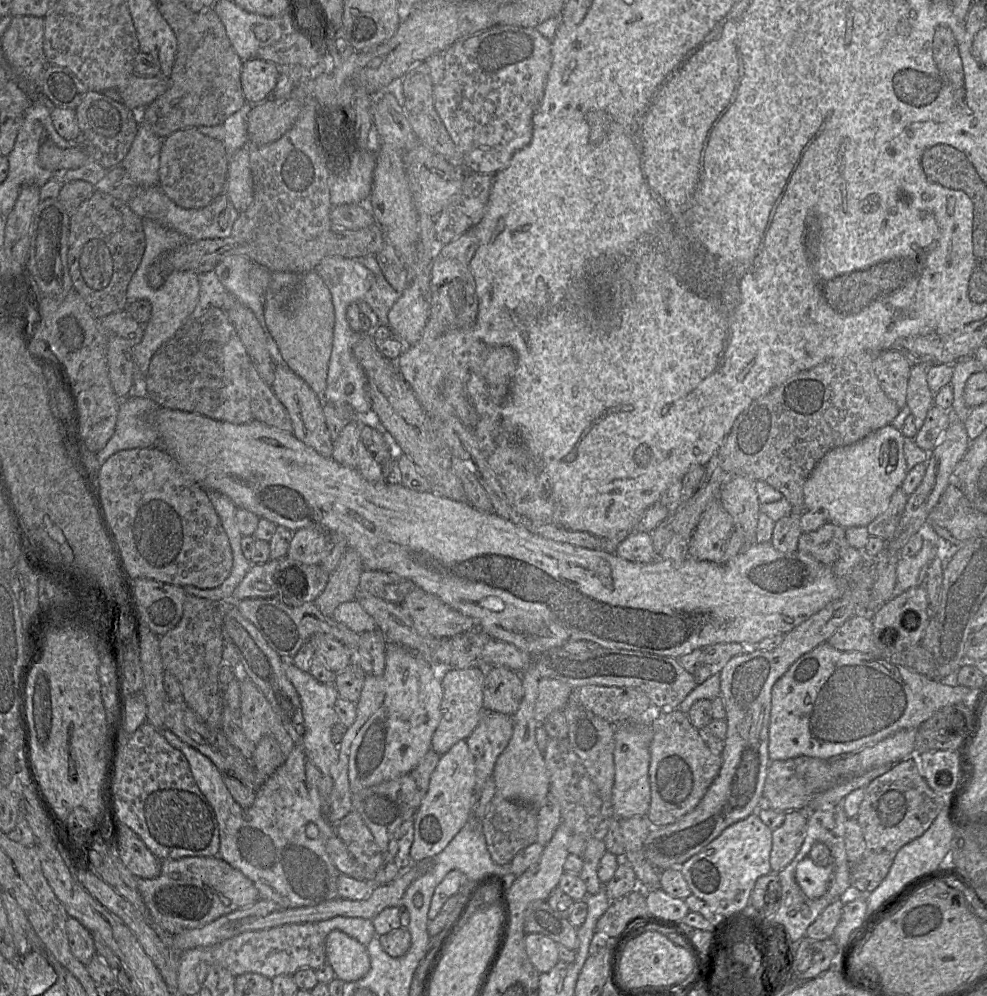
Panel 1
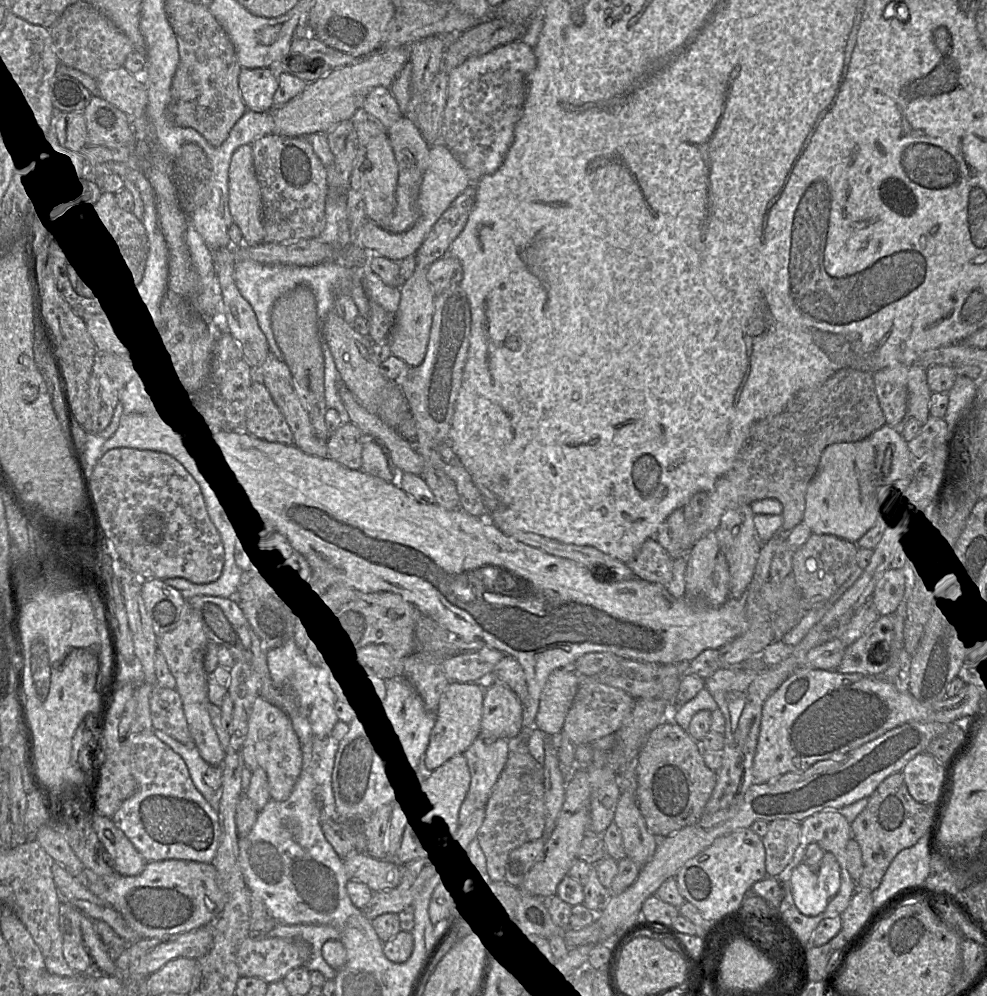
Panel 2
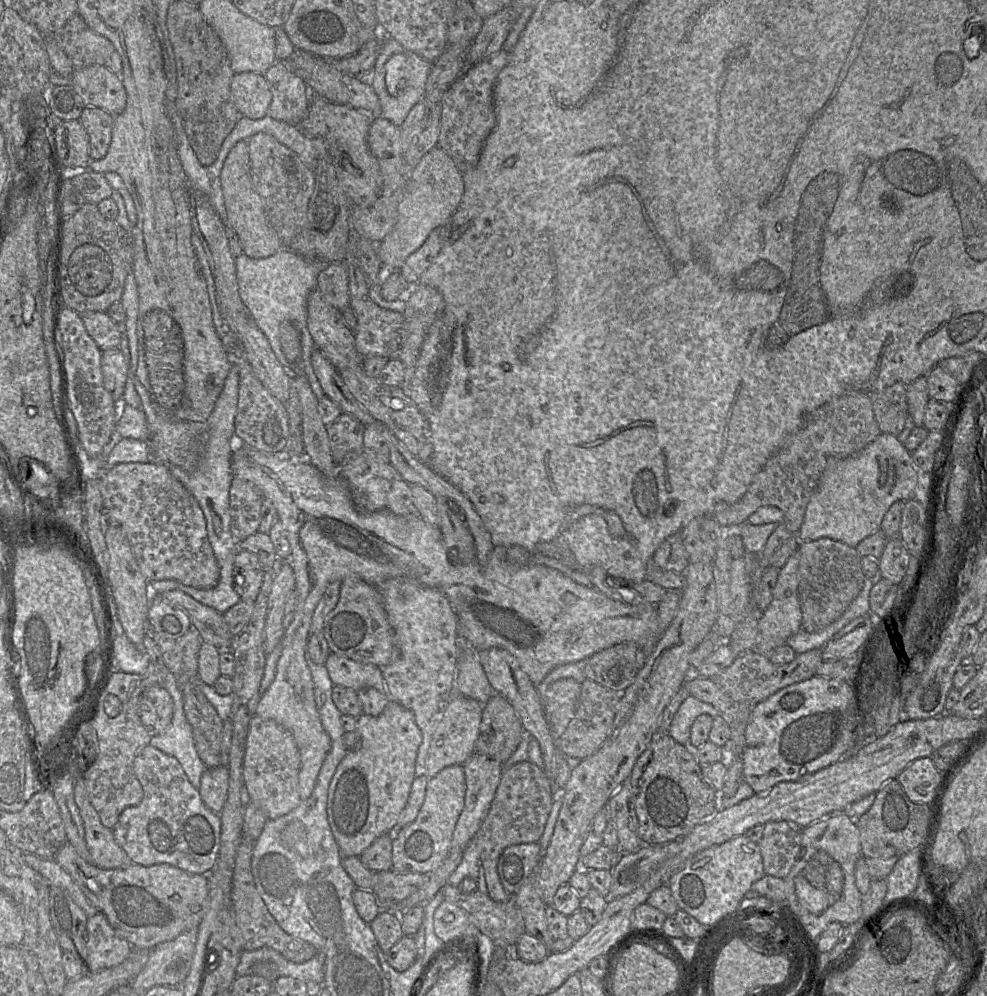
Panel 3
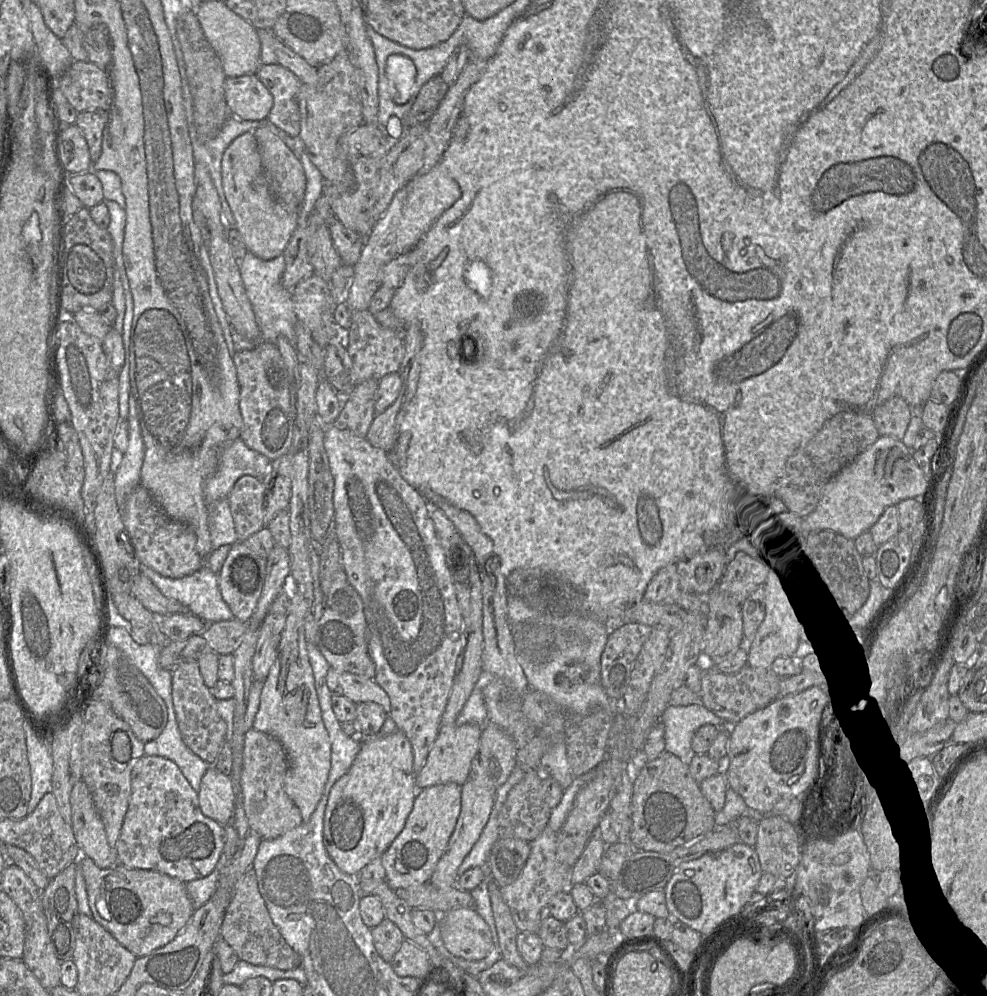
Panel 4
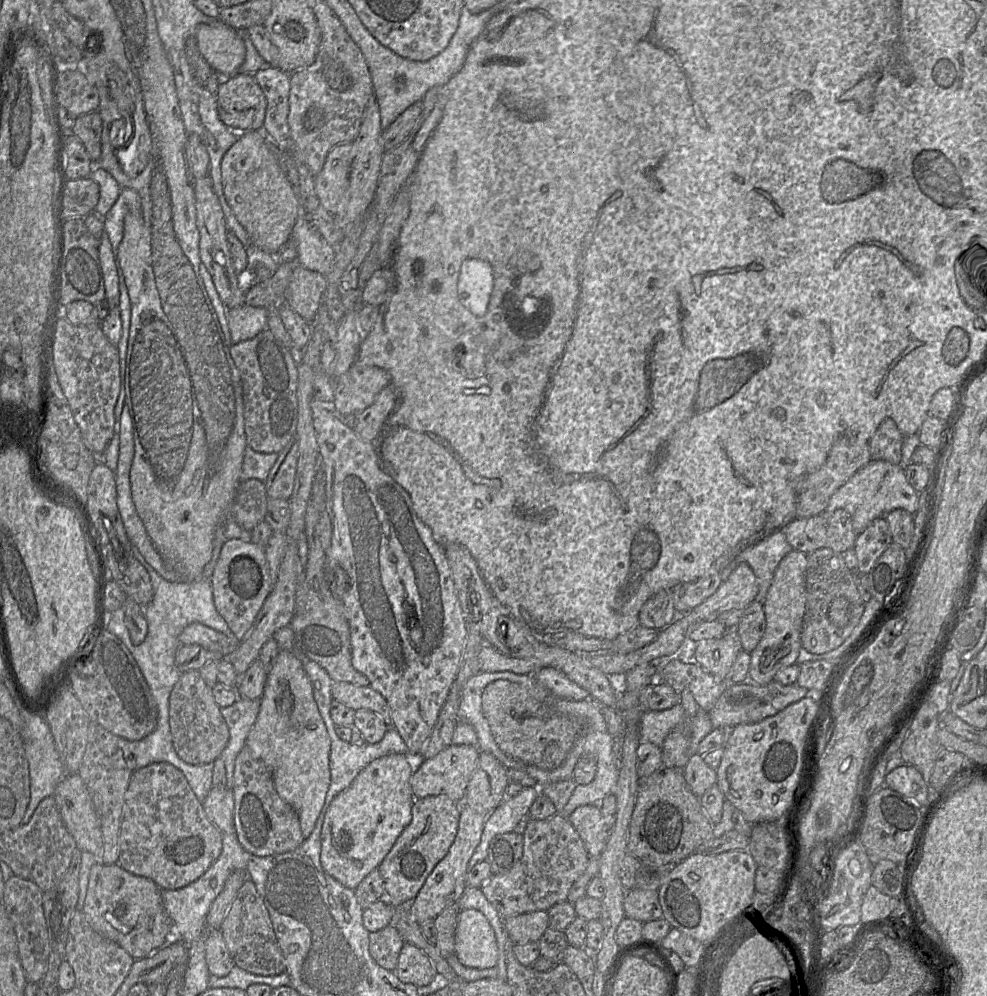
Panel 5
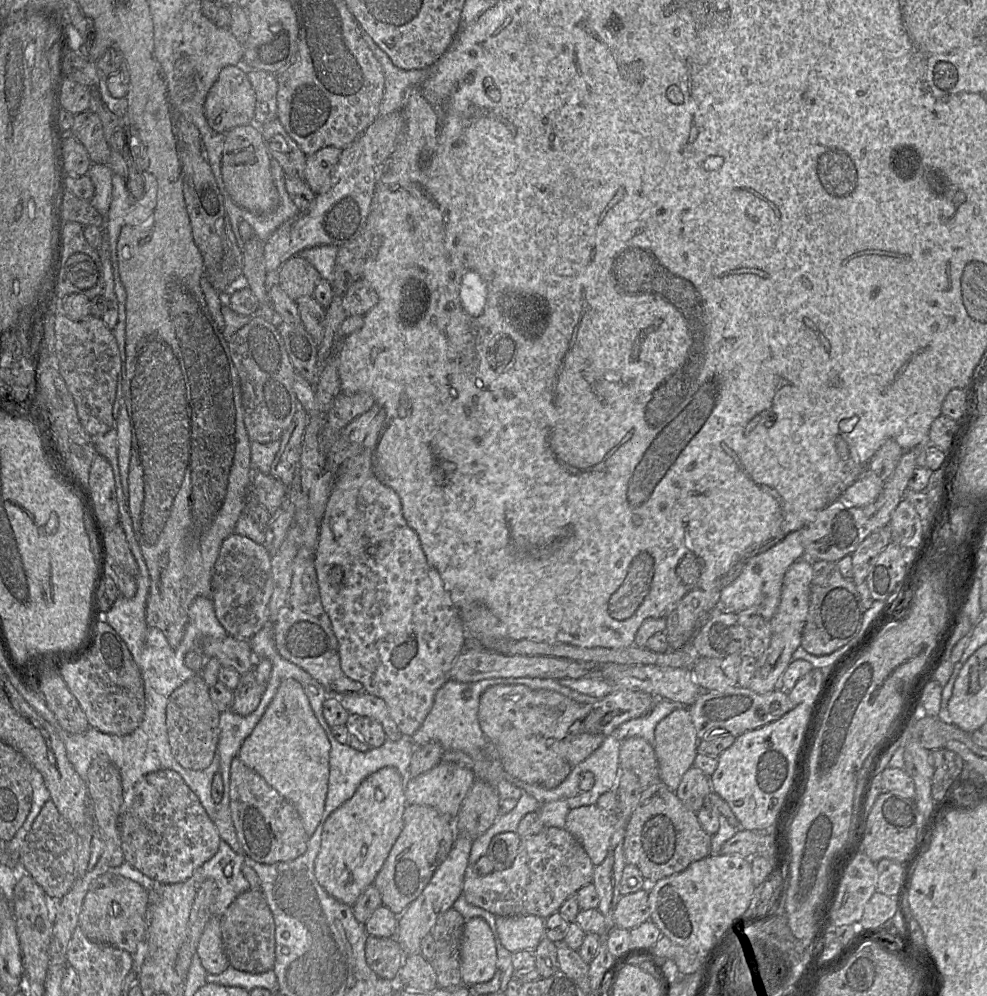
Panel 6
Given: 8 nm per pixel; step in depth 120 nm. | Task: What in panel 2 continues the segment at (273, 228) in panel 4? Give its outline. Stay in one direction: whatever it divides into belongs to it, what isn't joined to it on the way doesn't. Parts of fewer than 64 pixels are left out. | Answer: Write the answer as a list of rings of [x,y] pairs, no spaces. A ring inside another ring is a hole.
[[[251,145],[240,146],[231,157],[228,192],[229,212],[233,224],[236,224],[241,231],[243,244],[254,246],[262,243],[265,236],[262,223],[262,203],[260,186],[254,171]]]

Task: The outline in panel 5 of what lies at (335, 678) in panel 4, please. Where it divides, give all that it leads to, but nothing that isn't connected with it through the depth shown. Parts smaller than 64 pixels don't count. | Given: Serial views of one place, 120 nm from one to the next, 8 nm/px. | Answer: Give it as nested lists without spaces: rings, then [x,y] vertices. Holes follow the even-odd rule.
[[[333,682],[332,698],[354,711],[359,709],[371,710],[384,720],[387,727],[393,726],[387,700],[370,686],[358,686],[348,682]]]

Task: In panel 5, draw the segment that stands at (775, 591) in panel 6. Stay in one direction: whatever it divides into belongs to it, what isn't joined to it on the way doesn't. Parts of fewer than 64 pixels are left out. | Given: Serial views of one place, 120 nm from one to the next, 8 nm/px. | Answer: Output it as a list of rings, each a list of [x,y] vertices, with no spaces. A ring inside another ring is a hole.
[[[783,530],[774,531],[739,553],[726,568],[720,571],[721,578],[725,581],[738,564],[747,563],[757,579],[758,592],[755,600],[764,603],[778,564],[791,550],[793,548],[787,542]]]

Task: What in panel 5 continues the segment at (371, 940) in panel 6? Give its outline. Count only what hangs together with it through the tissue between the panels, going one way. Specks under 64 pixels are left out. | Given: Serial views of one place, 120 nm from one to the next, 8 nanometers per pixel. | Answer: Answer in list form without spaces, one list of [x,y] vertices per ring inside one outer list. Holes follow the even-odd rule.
[[[393,926],[370,932],[369,952],[378,965],[389,971],[396,970],[398,958],[405,941]]]

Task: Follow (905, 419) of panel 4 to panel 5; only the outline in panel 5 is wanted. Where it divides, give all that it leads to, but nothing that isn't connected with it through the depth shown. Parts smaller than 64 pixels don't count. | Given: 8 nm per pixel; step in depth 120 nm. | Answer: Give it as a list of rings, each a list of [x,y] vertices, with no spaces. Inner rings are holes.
[[[885,418],[868,441],[871,460],[901,464],[903,434],[891,418]]]

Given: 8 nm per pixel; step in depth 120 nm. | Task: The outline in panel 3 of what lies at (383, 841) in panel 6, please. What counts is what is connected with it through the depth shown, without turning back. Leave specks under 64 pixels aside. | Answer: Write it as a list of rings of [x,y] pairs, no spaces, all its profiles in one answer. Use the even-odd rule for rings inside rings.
[[[389,701],[387,706],[385,707],[382,714],[379,716],[370,716],[362,713],[357,718],[357,743],[352,750],[348,750],[346,756],[339,763],[335,774],[331,780],[329,790],[328,790],[328,798],[327,798],[327,818],[333,833],[334,839],[341,851],[342,857],[346,856],[359,856],[366,850],[378,837],[388,834],[394,833],[399,817],[403,812],[408,797],[411,791],[412,783],[415,776],[415,765],[416,758],[418,754],[418,749],[422,741],[422,733],[418,725],[416,724],[414,714],[401,704]]]

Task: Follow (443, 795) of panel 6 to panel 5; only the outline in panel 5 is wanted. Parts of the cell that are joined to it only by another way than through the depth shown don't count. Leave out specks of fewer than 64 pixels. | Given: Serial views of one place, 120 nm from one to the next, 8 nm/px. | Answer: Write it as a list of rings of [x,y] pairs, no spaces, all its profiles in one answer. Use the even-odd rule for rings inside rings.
[[[451,744],[433,758],[418,759],[410,782],[415,799],[446,795],[457,803],[464,802],[468,783],[478,765],[479,754],[477,746]]]

